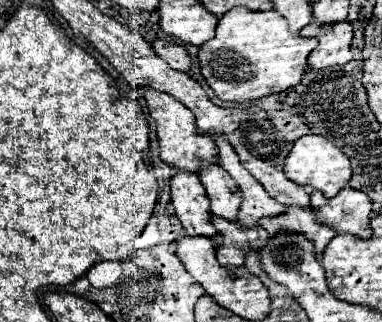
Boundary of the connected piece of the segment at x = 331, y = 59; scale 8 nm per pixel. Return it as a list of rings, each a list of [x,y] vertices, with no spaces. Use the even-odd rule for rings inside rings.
[[[336,22],[324,26],[318,34],[318,48],[308,56],[308,70],[324,70],[342,66],[352,60],[352,26],[350,22]]]

